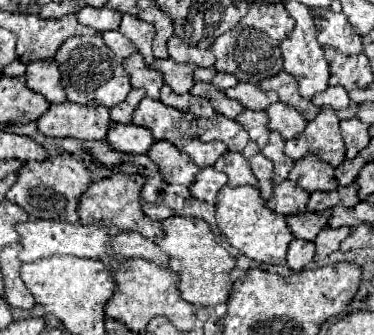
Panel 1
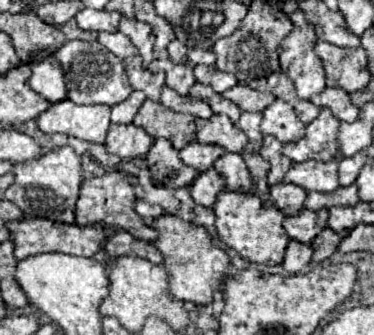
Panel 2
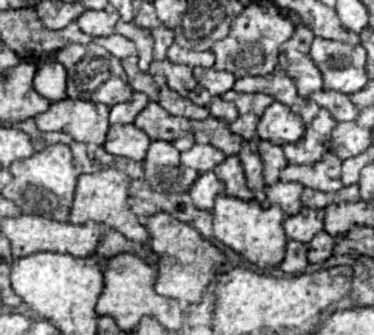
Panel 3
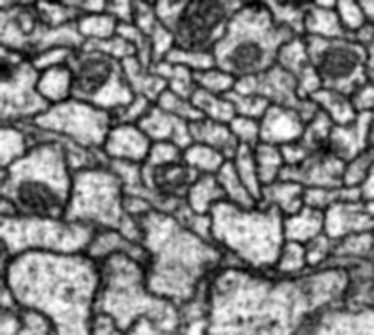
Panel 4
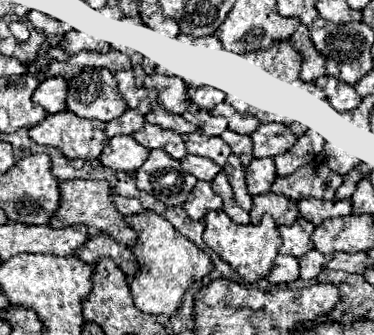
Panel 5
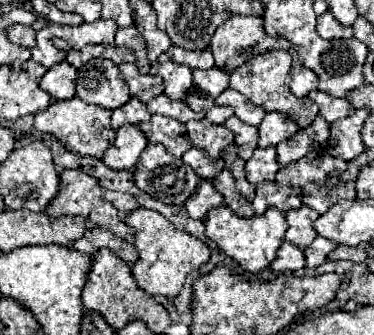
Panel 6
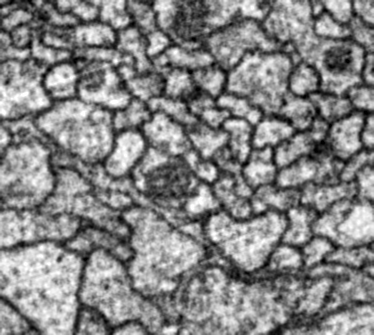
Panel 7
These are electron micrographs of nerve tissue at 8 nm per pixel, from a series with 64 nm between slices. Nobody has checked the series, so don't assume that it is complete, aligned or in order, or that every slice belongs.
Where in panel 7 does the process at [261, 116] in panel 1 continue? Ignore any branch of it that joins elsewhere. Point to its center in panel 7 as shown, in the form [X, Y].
[240, 131]

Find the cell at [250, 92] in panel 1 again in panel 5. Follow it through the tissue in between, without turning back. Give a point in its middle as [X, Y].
[244, 125]

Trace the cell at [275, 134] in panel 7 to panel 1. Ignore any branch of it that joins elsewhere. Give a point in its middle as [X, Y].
[285, 120]

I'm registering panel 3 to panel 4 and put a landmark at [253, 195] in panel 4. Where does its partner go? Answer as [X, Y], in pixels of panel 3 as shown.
[253, 195]

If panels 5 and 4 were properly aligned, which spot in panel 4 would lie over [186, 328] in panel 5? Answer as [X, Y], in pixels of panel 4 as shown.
[193, 312]

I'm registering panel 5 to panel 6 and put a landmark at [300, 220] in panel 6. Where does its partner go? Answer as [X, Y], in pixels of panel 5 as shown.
[294, 233]

